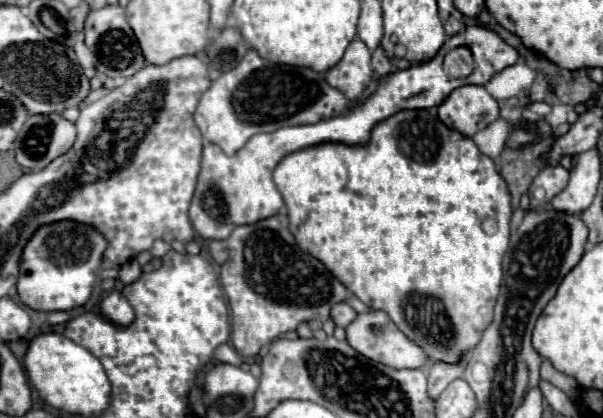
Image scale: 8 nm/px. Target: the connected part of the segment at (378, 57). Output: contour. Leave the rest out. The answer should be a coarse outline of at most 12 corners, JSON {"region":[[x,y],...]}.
{"region":[[382,48],[372,52],[372,68],[380,76],[392,72],[390,58]]}

